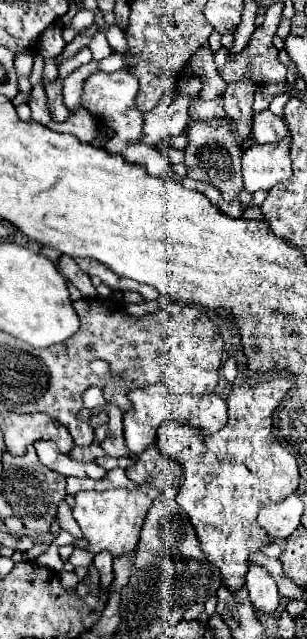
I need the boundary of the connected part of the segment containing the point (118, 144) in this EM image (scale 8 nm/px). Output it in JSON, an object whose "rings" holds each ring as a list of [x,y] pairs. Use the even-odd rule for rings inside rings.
{"rings":[[[124,68],[118,72],[112,72],[112,74],[98,70],[84,82],[82,106],[98,120],[98,124],[112,130],[112,138],[108,138],[104,144],[108,154],[120,154],[120,156],[124,156],[124,160],[128,164],[142,166],[152,176],[166,176],[166,172],[170,170],[168,158],[158,148],[152,148],[152,146],[146,146],[140,142],[144,116],[136,106],[136,92],[138,92],[138,78],[134,78]]]}

